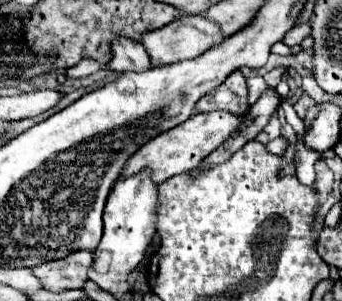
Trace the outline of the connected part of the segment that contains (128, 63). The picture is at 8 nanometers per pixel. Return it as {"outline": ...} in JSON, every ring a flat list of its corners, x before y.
{"outline":[[121,37,121,41,113,41,111,49,113,49,113,59,109,61,109,69,135,71,135,73,151,69,151,57,141,43]]}

